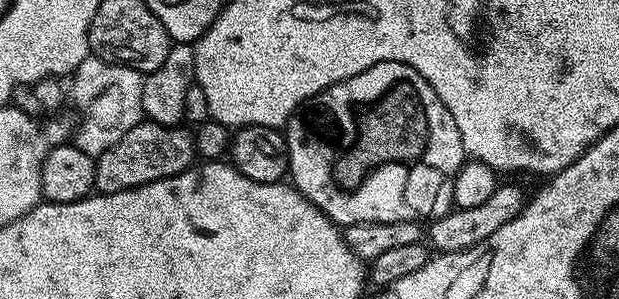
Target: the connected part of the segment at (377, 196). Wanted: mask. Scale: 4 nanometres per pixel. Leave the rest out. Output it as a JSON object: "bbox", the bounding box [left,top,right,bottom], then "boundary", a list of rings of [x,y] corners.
{"bbox":[285,61,465,229],"boundary":[[[385,61],[357,73],[340,83],[329,85],[321,93],[317,93],[313,98],[307,99],[292,113],[291,119],[285,128],[287,136],[287,170],[290,182],[295,190],[300,191],[303,196],[311,202],[321,213],[325,213],[340,228],[346,229],[358,223],[413,223],[416,221],[434,221],[446,215],[452,210],[455,198],[453,189],[457,181],[457,173],[465,162],[465,152],[461,133],[457,133],[457,125],[453,117],[449,117],[449,109],[441,105],[441,97],[433,93],[433,89],[409,65],[401,65],[393,61]]]}

